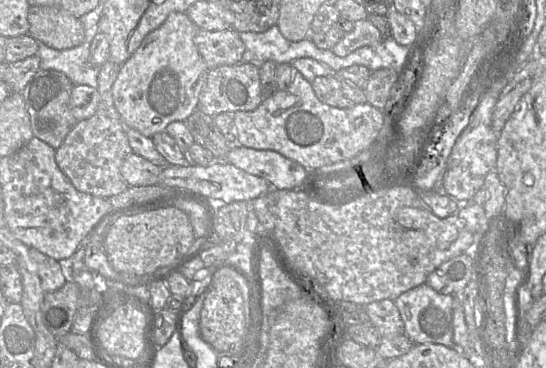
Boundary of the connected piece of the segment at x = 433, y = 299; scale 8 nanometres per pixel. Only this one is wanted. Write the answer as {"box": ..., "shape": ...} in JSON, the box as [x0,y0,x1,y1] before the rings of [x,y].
{"box":[394,284,454,347],"shape":[[[422,284],[401,294],[394,302],[405,324],[405,335],[414,344],[441,344],[454,347],[452,304],[454,296],[443,295],[427,284]]]}

